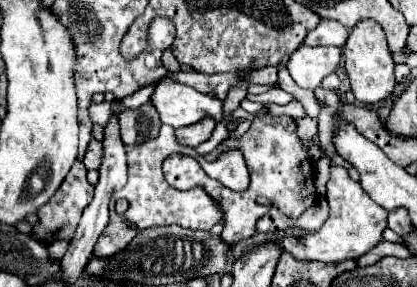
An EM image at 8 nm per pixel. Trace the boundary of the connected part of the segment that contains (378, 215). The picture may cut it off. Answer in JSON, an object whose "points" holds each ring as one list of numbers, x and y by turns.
{"points":[[331,166,331,178,327,182,327,202,329,202,329,218,327,222,313,234,305,234,301,238,285,236,283,246,295,260,319,260,319,262,343,262,347,258,359,258,369,252,377,242,383,240,383,230,387,228,387,210,377,206,365,190,361,190,359,182,353,182,343,166]]}

